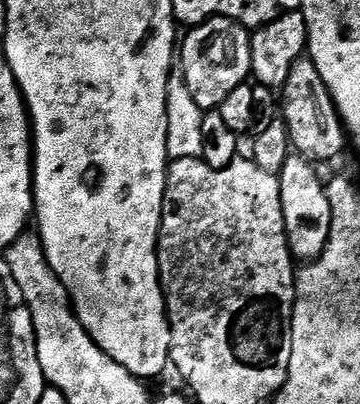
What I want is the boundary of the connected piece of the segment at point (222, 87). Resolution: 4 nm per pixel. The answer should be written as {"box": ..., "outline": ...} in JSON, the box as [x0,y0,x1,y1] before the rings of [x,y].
{"box":[179,16,252,110],"outline":[[[211,16],[209,20],[187,29],[188,37],[183,37],[179,49],[182,52],[182,70],[185,71],[186,86],[194,101],[203,110],[216,110],[222,102],[226,102],[226,94],[238,86],[242,86],[251,77],[252,63],[250,62],[250,46],[252,37],[249,29],[244,28],[238,22],[227,20],[221,16]]]}

